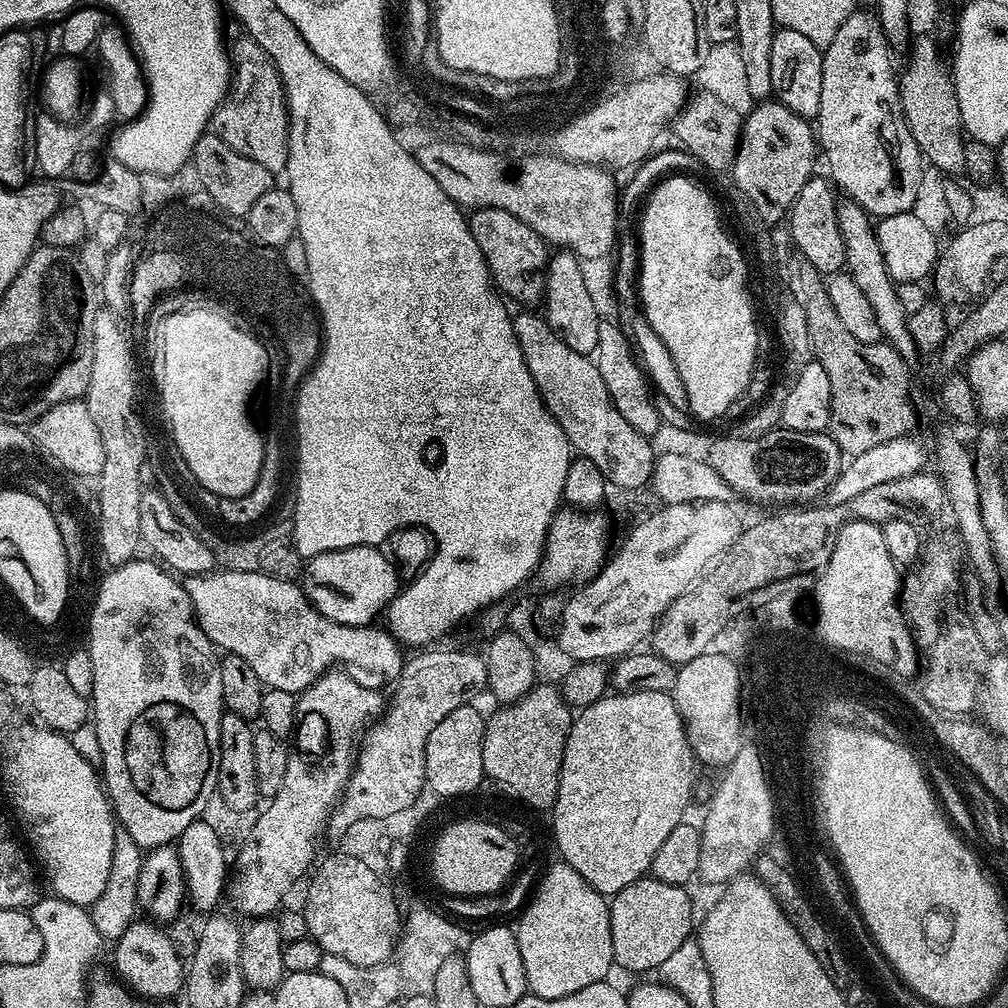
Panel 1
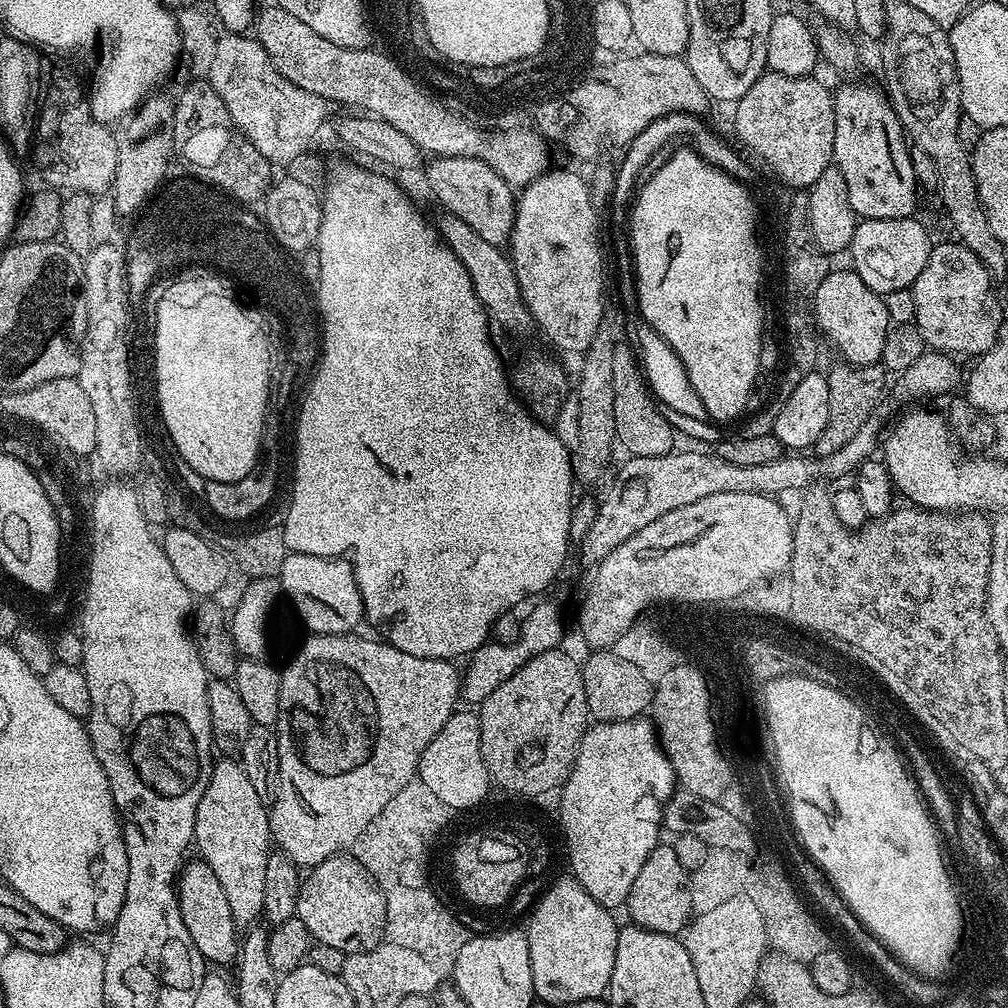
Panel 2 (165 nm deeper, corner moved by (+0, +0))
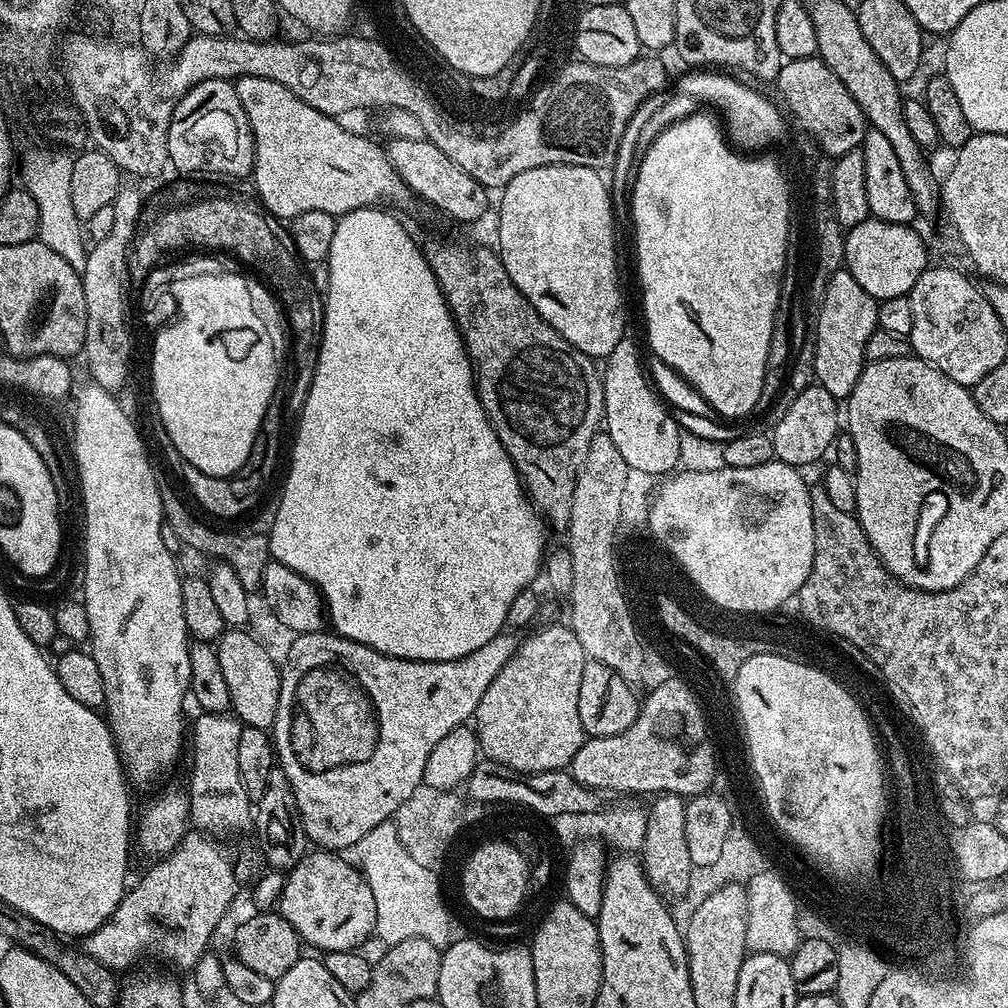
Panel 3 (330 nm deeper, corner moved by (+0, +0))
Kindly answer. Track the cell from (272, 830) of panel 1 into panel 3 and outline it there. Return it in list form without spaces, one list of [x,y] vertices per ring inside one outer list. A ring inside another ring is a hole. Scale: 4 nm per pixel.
[[[331,630],[318,632],[301,632],[295,637],[291,652],[280,674],[280,697],[278,698],[278,714],[270,729],[274,741],[274,751],[278,757],[281,771],[284,771],[290,786],[294,790],[296,808],[304,823],[304,832],[313,845],[324,850],[341,850],[357,838],[366,838],[374,826],[386,822],[403,803],[410,798],[415,788],[424,783],[426,758],[430,758],[430,750],[450,734],[450,730],[467,725],[476,715],[478,702],[482,702],[482,694],[486,694],[486,686],[498,678],[498,670],[506,666],[506,662],[518,650],[521,637],[512,630],[502,630],[486,646],[478,646],[474,654],[466,654],[457,660],[403,660],[397,656],[387,656],[365,644],[348,640],[345,636],[337,636]]]

